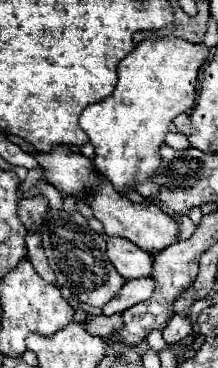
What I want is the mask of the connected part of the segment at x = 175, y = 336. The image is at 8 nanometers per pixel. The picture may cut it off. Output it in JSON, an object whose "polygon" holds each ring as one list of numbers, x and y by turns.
{"polygon":[[174,315,172,321,166,325,166,329,162,331,166,343,180,343,182,339,194,335,192,331,192,323,188,317,180,317,180,315]]}

